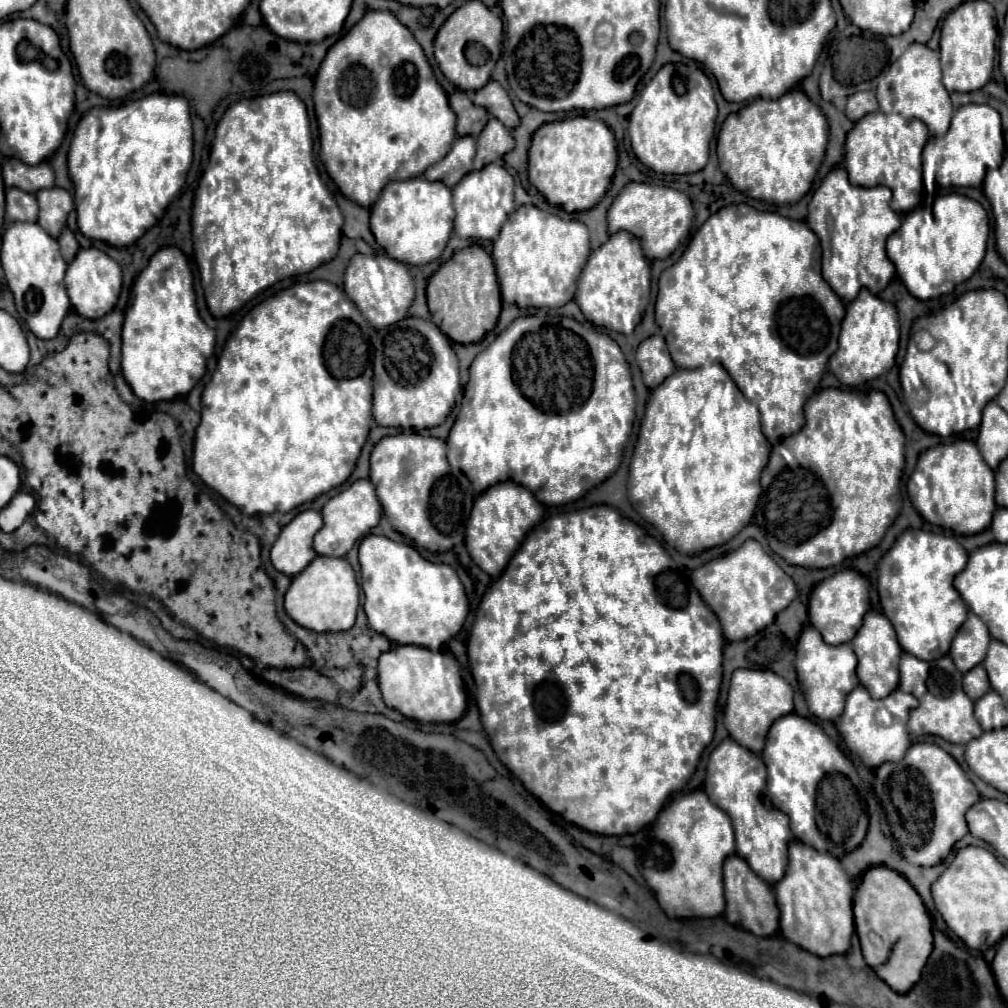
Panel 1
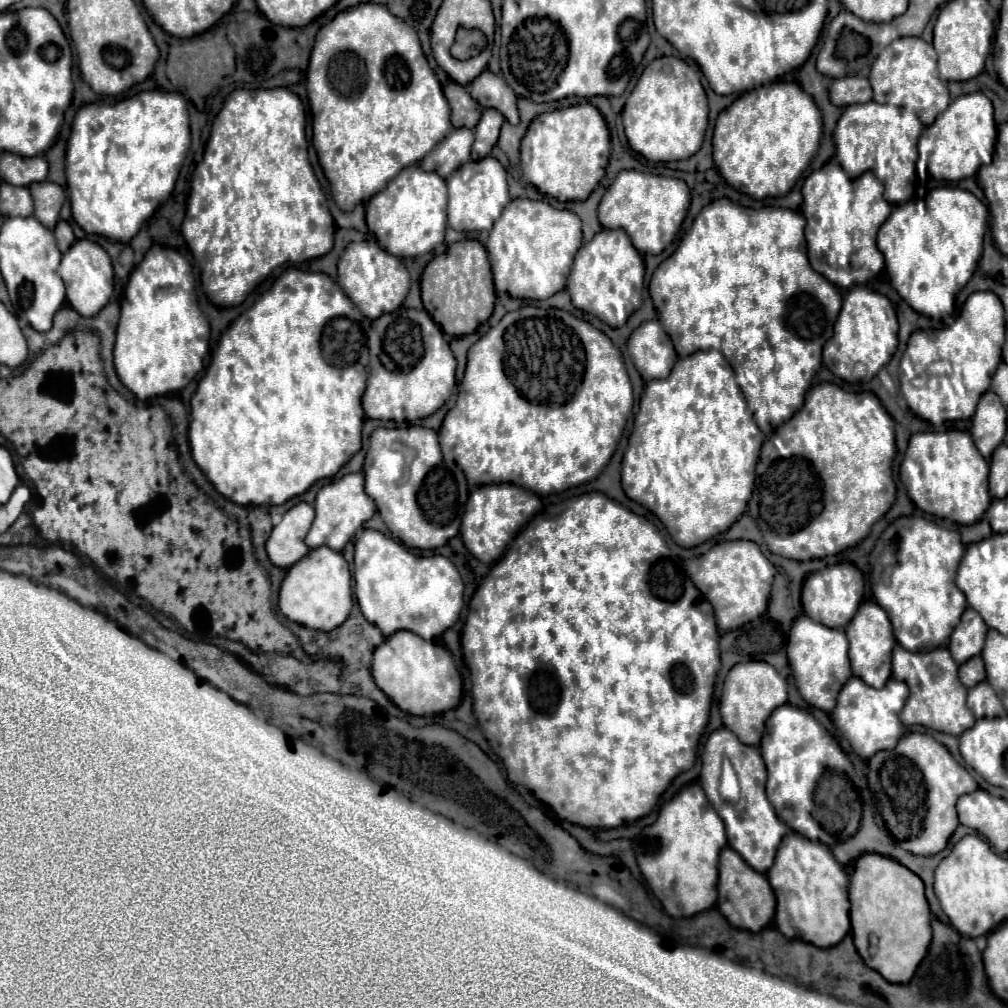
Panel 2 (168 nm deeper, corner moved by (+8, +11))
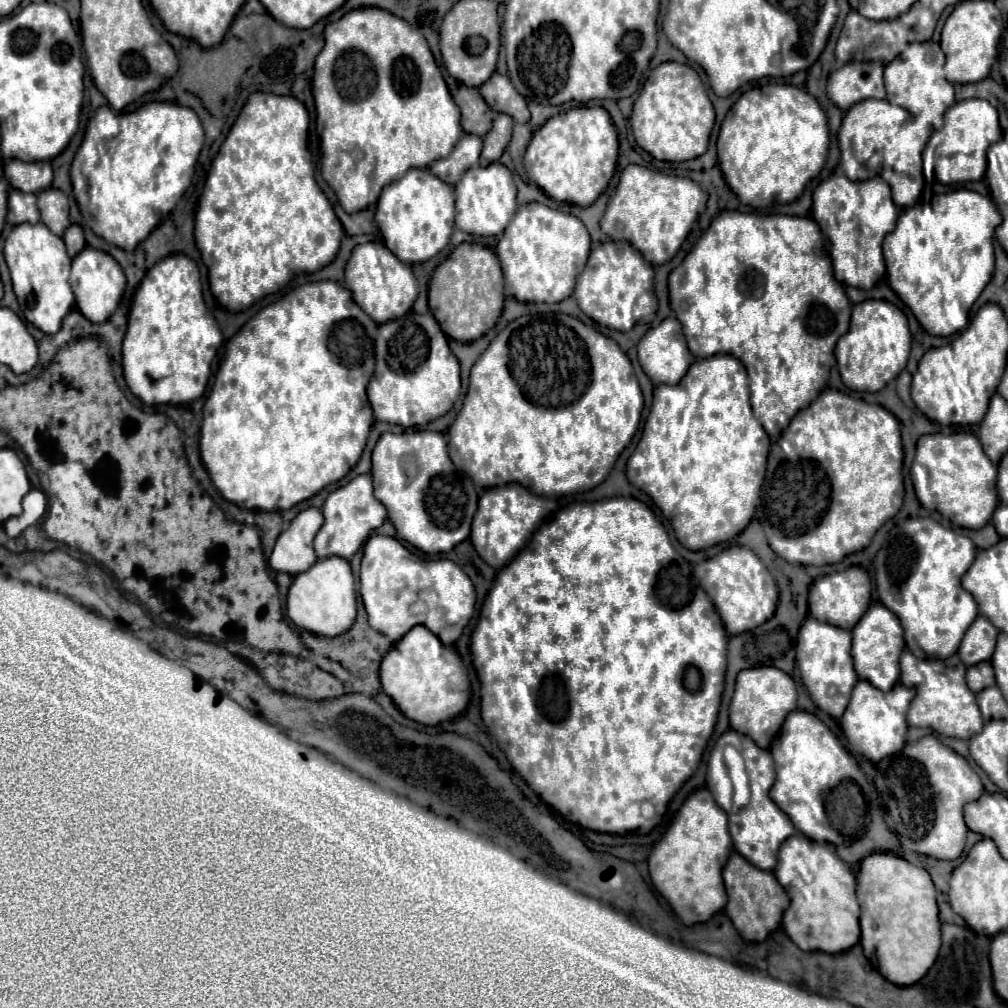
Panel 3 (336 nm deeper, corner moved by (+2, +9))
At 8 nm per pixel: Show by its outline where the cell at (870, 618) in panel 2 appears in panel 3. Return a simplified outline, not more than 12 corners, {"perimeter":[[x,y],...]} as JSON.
{"perimeter":[[872,604],[852,630],[858,678],[890,690],[900,676],[902,626]]}

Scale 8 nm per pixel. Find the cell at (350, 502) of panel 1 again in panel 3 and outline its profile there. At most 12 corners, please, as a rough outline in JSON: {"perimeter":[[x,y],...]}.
{"perimeter":[[372,476],[330,492],[314,538],[318,558],[346,560],[382,526]]}

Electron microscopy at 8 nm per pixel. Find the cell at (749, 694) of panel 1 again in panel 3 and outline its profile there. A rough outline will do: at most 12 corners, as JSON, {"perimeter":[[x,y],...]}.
{"perimeter":[[774,666],[746,668],[730,702],[732,730],[768,748],[796,686]]}

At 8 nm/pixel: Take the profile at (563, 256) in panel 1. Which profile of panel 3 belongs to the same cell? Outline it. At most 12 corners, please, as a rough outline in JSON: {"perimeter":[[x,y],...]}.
{"perimeter":[[530,202],[496,244],[506,294],[560,302],[590,254],[572,214]]}

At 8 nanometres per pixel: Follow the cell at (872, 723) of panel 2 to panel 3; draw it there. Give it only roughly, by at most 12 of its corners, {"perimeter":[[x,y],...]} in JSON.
{"perimeter":[[858,680],[840,726],[872,762],[900,752],[914,690]]}

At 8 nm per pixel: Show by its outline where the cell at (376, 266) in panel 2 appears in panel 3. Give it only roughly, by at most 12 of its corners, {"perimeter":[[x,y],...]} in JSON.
{"perimeter":[[382,242],[358,244],[344,284],[378,324],[418,296],[410,264]]}

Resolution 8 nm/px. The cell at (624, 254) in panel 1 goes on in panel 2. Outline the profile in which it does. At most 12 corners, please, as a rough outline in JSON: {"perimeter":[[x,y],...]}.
{"perimeter":[[622,230],[578,250],[566,292],[610,328],[640,308],[644,260]]}

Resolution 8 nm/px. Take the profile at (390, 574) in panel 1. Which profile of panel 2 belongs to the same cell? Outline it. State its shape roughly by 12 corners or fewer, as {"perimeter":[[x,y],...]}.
{"perimeter":[[378,530],[354,546],[356,600],[386,638],[456,624],[464,582]]}

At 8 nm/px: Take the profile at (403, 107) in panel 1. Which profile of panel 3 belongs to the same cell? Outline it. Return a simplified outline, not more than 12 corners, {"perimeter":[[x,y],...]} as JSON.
{"perimeter":[[382,8],[324,28],[322,178],[354,214],[446,158],[460,110]]}

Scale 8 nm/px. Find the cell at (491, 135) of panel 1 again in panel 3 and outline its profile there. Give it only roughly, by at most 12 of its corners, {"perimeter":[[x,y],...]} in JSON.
{"perimeter":[[506,114],[494,118],[482,138],[482,164],[496,162],[512,136],[514,120]]}

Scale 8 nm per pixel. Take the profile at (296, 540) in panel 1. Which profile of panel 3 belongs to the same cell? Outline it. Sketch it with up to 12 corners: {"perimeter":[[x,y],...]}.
{"perimeter":[[302,510],[278,536],[270,556],[292,576],[316,562],[312,540],[324,516]]}

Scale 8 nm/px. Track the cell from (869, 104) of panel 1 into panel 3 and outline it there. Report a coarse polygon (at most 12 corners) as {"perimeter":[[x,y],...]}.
{"perimeter":[[878,62],[842,66],[828,76],[840,110],[886,98]]}

